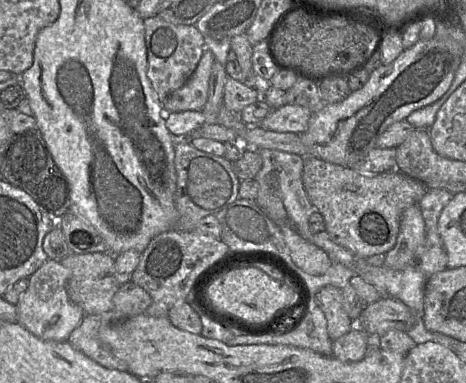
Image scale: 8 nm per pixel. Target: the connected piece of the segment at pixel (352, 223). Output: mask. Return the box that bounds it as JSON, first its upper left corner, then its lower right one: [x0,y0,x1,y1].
[302,157,429,258]

